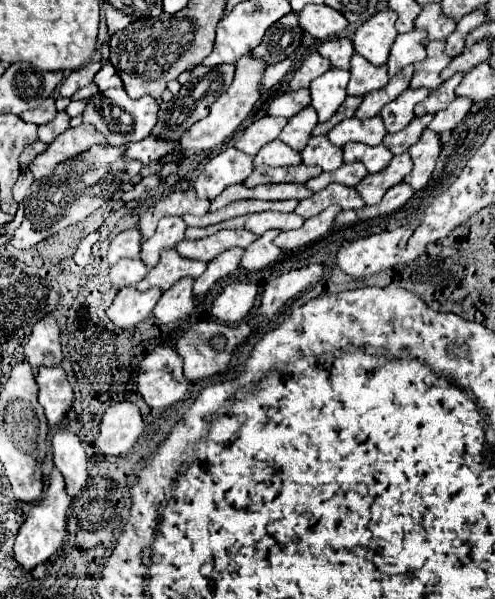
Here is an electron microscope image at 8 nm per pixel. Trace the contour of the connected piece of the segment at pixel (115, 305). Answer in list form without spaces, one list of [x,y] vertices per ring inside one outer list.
[[[124,286],[118,290],[106,314],[118,328],[132,328],[152,314],[160,296],[162,296],[160,288],[140,292],[134,286]]]

